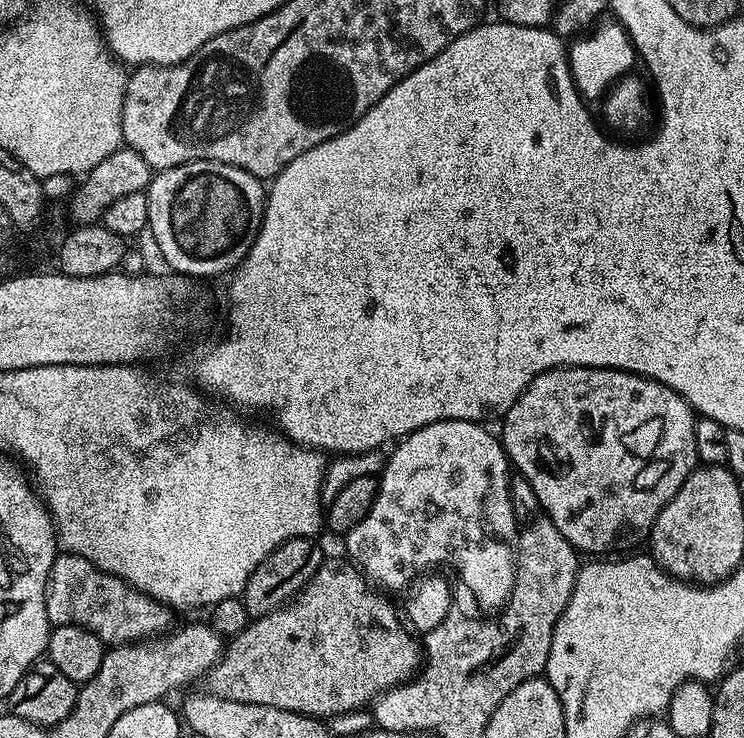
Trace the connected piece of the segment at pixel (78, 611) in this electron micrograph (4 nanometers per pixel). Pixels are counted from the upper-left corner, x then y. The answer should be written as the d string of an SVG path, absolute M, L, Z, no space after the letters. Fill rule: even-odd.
M57 555L44 597L49 625L82 626L106 646L163 636L173 623L173 613L166 605L151 600L146 593L132 588L122 578L98 570L81 556Z

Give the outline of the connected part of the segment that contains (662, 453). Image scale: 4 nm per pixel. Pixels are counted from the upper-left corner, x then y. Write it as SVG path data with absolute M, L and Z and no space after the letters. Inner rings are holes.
M567 366L563 368L549 368L547 372L538 374L530 382L530 386L526 386L526 390L519 396L514 402L514 406L510 406L510 410L505 412L502 417L502 423L504 423L504 436L502 432L502 443L504 451L507 452L511 467L515 469L519 475L526 478L526 482L530 482L530 486L534 486L534 494L538 494L538 502L540 503L540 512L550 522L554 522L554 526L558 526L558 530L562 534L562 538L566 538L572 543L573 548L577 553L585 554L584 552L592 552L588 554L612 554L615 548L628 548L624 550L632 550L635 544L640 544L649 539L652 534L652 527L654 522L658 518L658 514L666 505L670 502L670 498L674 498L674 494L678 494L678 490L682 486L682 482L686 482L686 478L691 474L693 468L697 467L698 461L696 458L696 447L694 446L694 426L696 425L696 416L694 415L694 409L686 403L682 397L674 390L670 390L670 386L665 384L659 384L656 380L649 380L646 376L639 376L633 372L623 372L620 368L569 368Z

